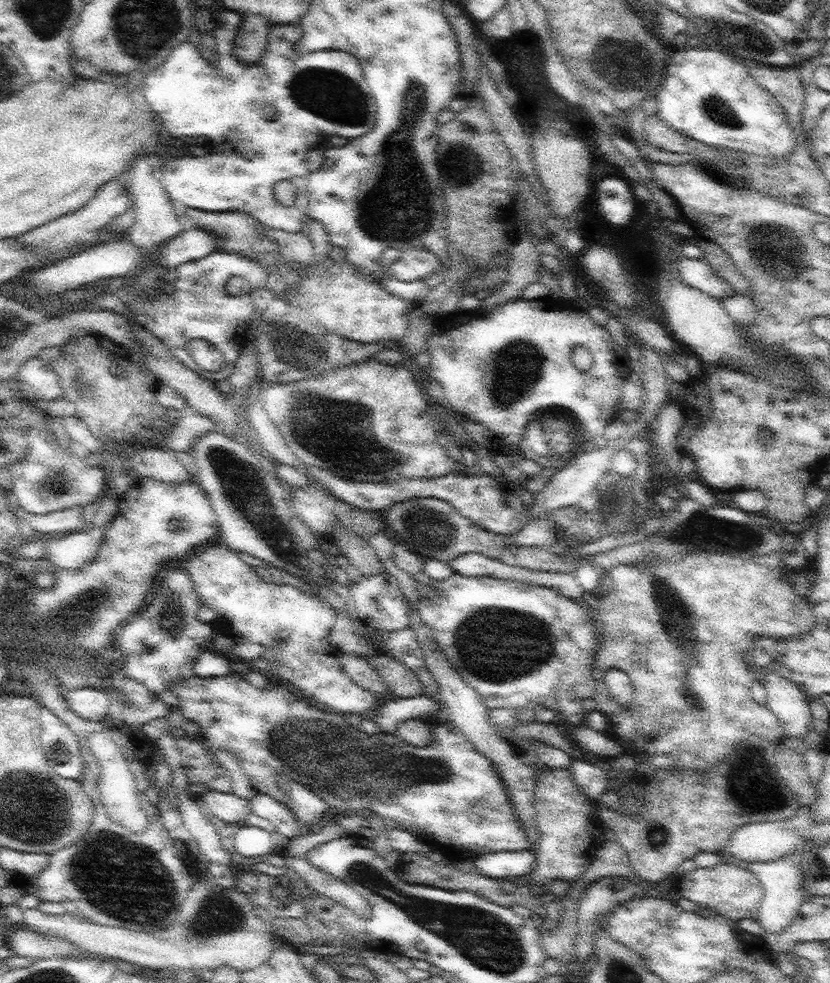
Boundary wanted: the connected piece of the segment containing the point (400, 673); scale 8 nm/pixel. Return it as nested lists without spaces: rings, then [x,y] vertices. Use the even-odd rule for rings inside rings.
[[[379,653],[376,655],[360,655],[368,660],[368,664],[378,670],[378,674],[386,681],[392,696],[399,698],[414,698],[422,695],[425,685],[416,673],[394,656]]]

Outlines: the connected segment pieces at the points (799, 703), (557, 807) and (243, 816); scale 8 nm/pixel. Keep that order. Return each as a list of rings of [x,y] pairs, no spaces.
[[[778,672],[766,673],[763,677],[767,692],[765,705],[780,722],[786,736],[806,740],[808,730],[812,728],[812,699],[806,697],[807,692],[794,682],[780,676]]]
[[[570,768],[538,771],[533,799],[540,841],[536,847],[536,864],[530,878],[545,889],[556,879],[570,884],[580,880],[597,850],[606,841],[606,826],[598,816],[597,802],[590,800],[576,786]]]
[[[209,789],[197,798],[202,802],[206,812],[214,814],[224,822],[243,824],[250,814],[253,814],[250,801],[240,798],[233,792]]]

